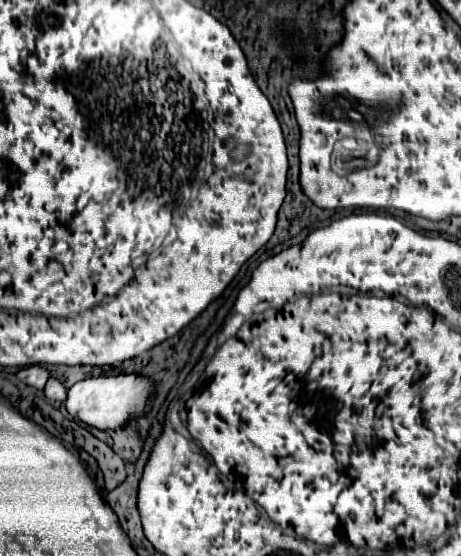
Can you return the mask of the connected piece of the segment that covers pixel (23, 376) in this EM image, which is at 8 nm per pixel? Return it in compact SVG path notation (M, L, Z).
M28 366L28 368L18 370L18 376L20 376L20 380L22 380L24 384L42 390L44 384L46 384L46 380L50 378L50 372L48 372L44 366Z

